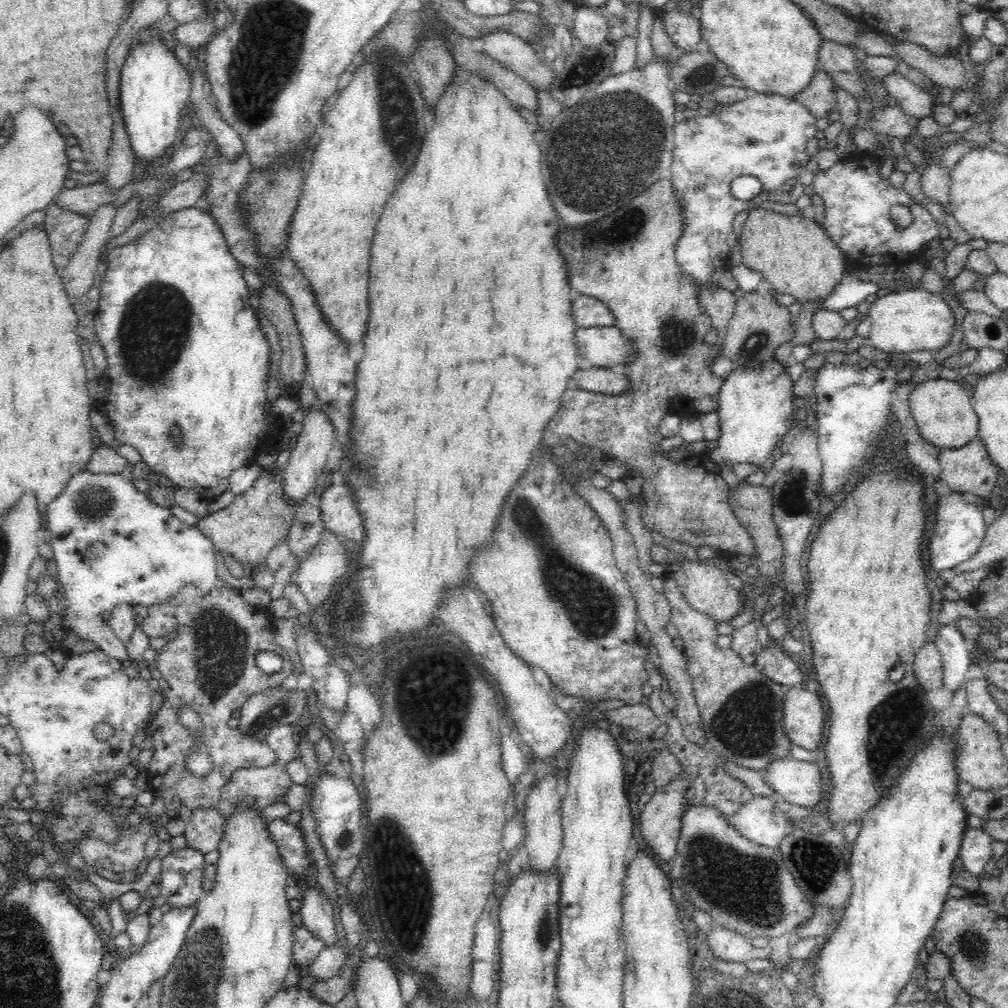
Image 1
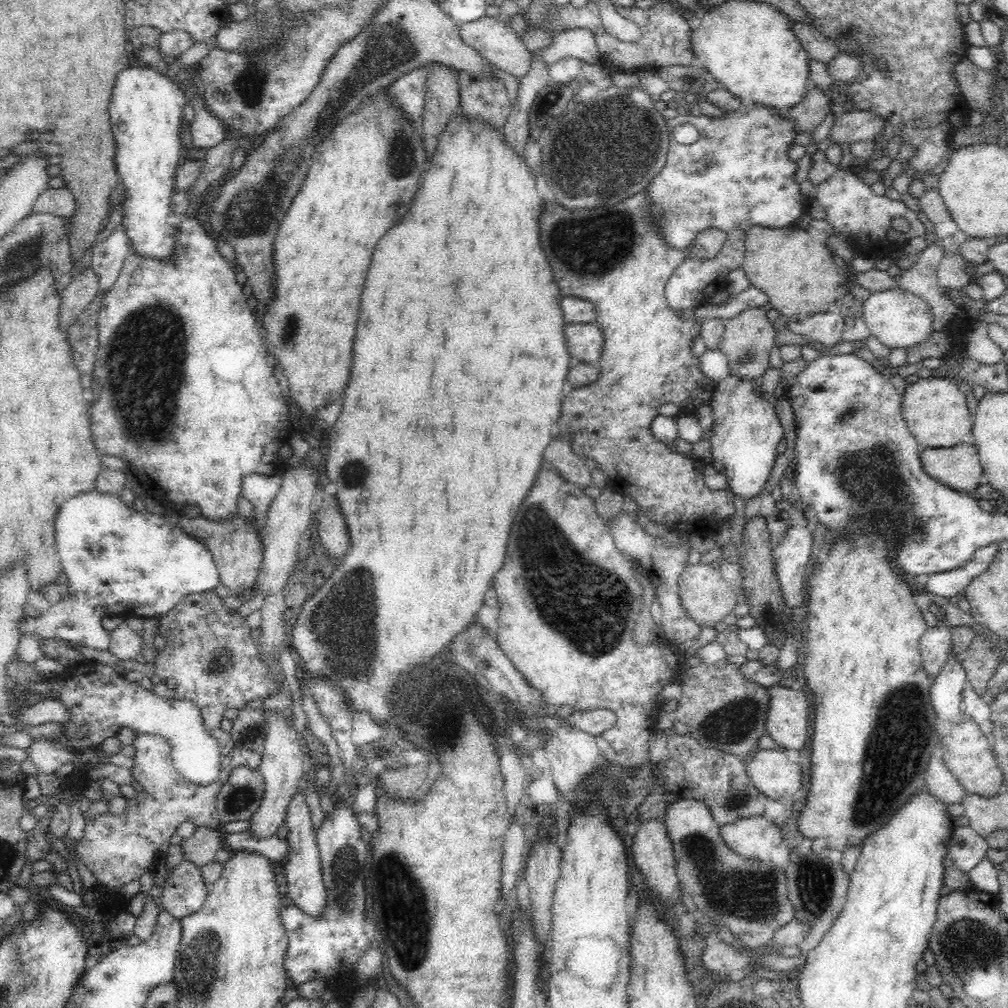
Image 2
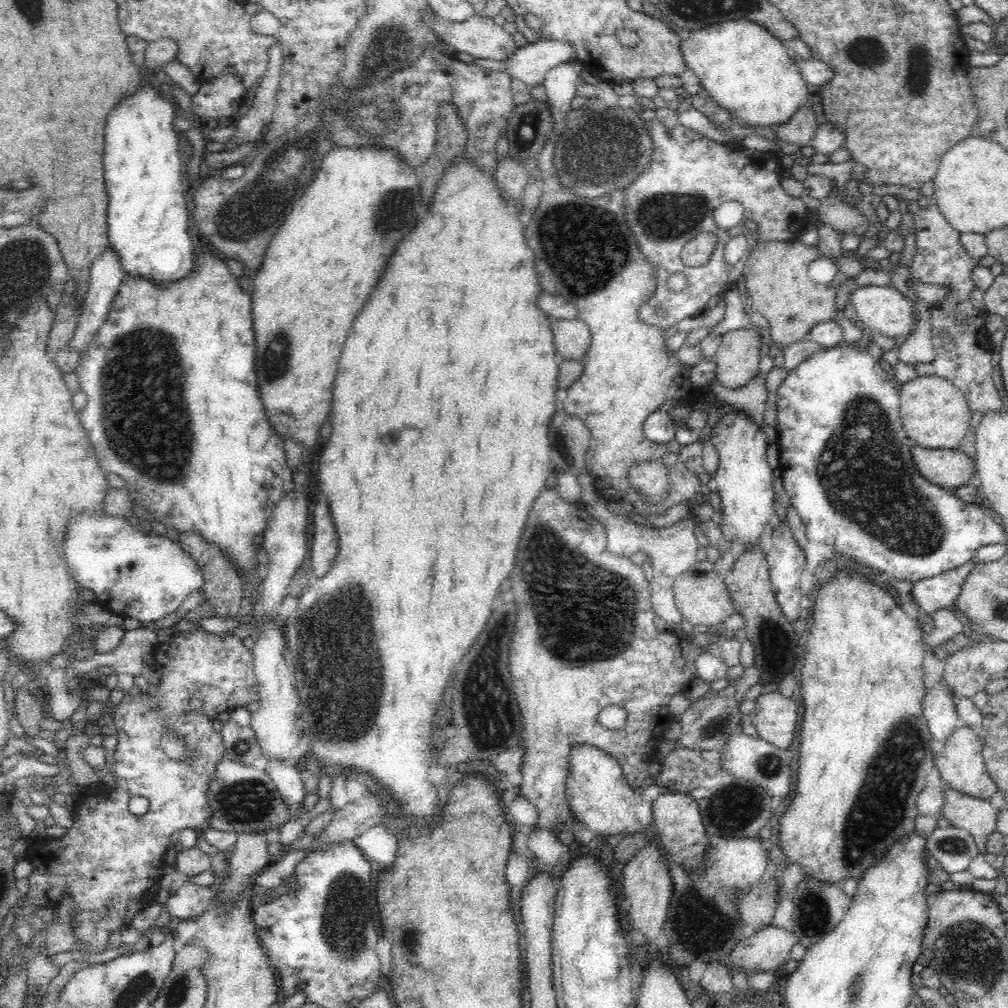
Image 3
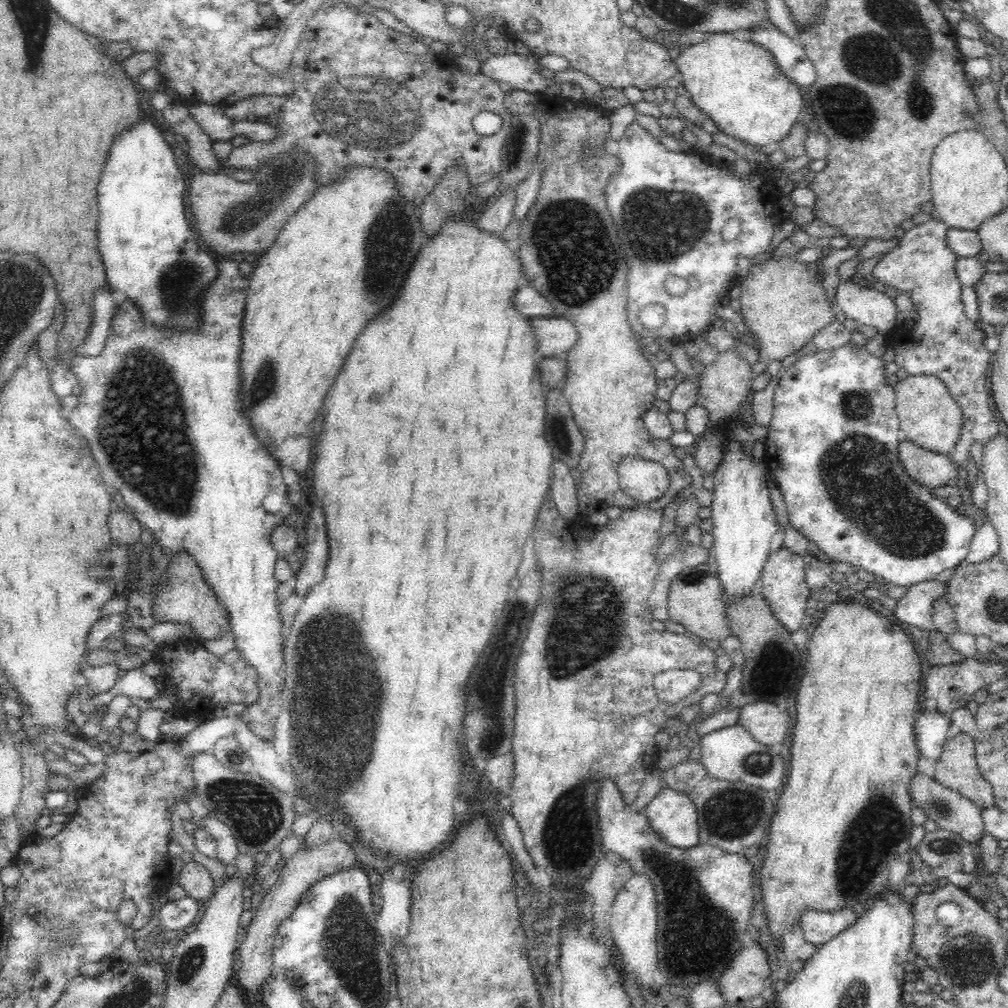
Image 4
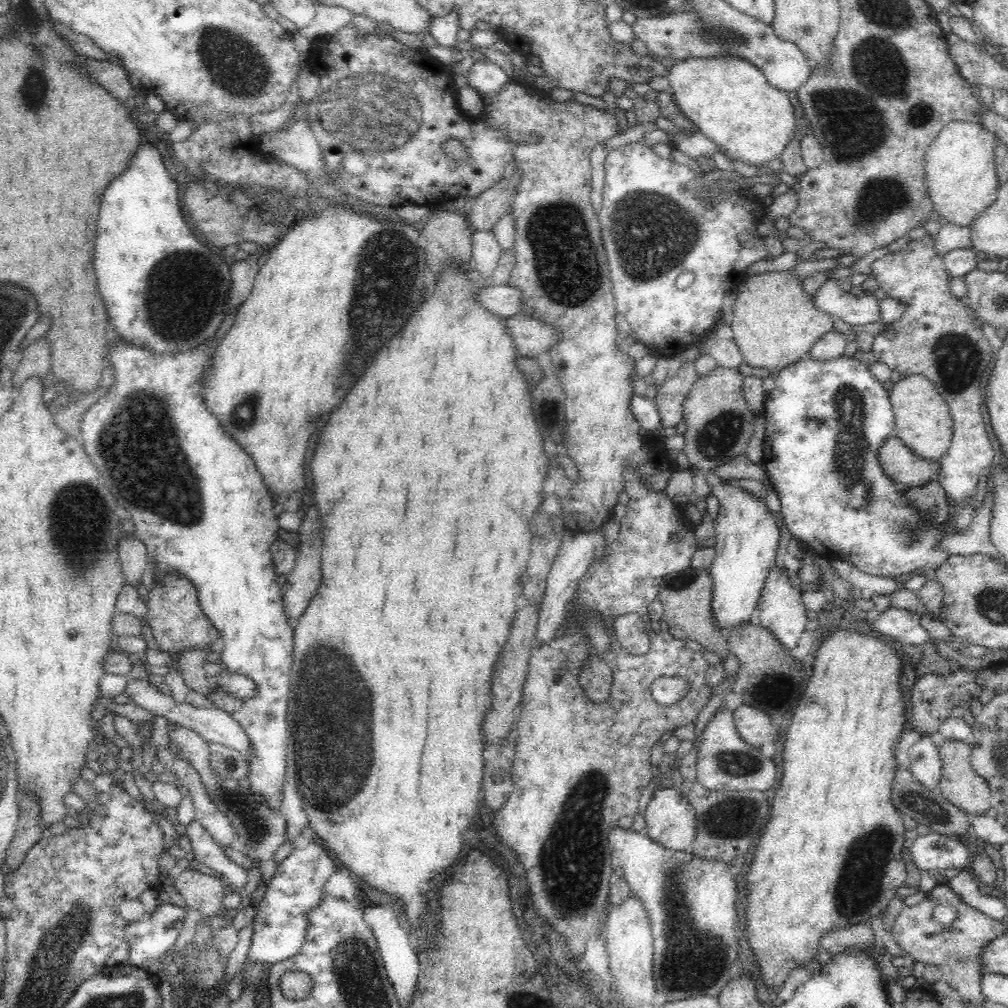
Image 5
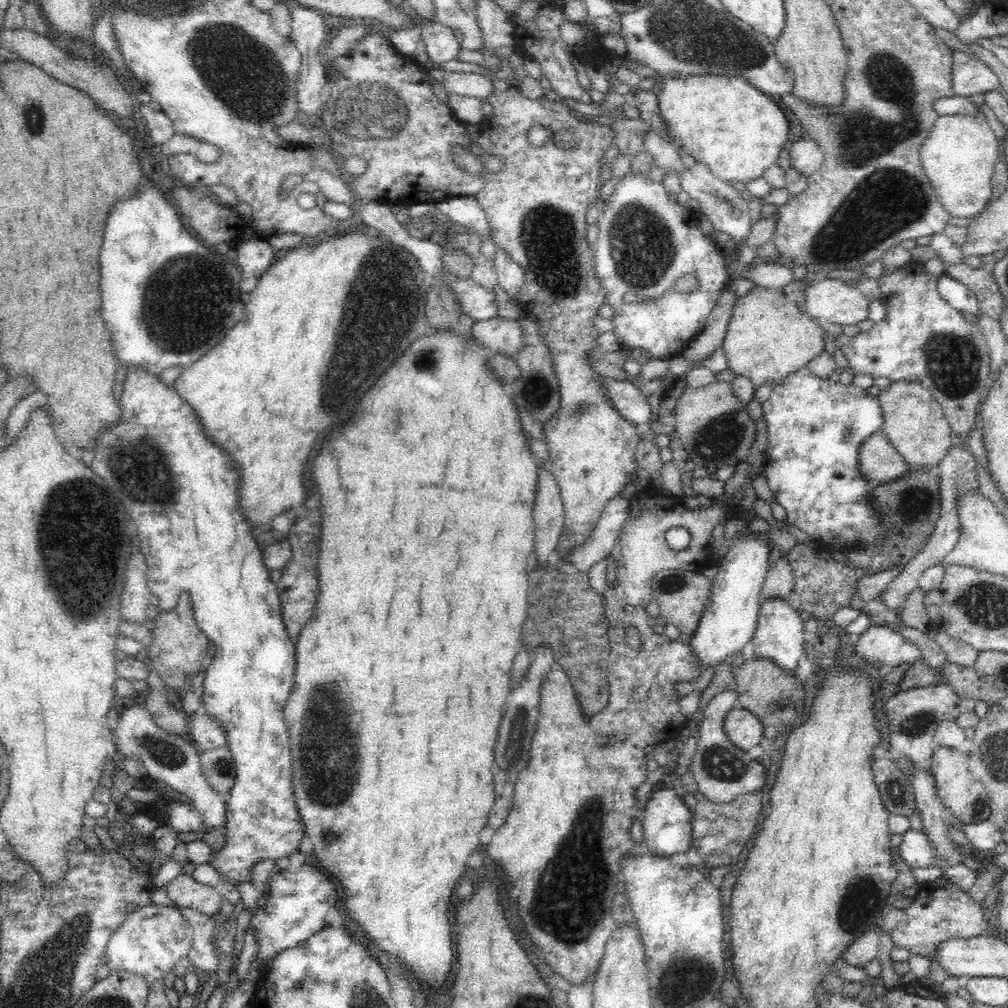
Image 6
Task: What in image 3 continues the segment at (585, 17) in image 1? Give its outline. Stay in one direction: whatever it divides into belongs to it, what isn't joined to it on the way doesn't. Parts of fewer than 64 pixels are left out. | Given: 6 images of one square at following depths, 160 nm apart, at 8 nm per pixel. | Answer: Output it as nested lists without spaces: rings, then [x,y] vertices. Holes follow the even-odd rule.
[[[540,40],[526,43],[502,61],[511,80],[521,80],[529,88],[543,86],[545,74],[554,66],[574,60],[574,49],[566,41]]]

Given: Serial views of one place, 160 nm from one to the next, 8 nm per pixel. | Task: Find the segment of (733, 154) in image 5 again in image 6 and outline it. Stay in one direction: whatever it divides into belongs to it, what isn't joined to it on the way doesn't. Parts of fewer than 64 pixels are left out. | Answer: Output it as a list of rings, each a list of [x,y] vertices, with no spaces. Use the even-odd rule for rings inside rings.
[[[714,75],[671,76],[663,82],[658,97],[658,111],[664,123],[664,134],[680,150],[688,163],[702,163],[716,178],[739,188],[776,165],[790,124],[778,104],[752,87],[746,77]]]

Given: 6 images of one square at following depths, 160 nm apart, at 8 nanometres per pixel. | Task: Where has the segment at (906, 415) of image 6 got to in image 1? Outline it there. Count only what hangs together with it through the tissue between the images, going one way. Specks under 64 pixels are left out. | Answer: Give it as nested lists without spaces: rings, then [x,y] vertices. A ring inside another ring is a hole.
[[[926,380],[909,393],[909,409],[924,441],[941,449],[960,448],[968,444],[978,432],[978,417],[972,398],[962,385],[952,380]]]

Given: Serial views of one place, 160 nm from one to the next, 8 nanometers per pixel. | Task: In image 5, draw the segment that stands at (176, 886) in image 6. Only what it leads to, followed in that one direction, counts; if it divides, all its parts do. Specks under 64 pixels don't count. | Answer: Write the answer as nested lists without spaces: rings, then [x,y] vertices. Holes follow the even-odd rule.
[[[194,869],[184,870],[176,879],[174,887],[190,908],[199,910],[201,916],[214,916],[222,908],[222,899],[227,894],[219,876],[203,874]]]

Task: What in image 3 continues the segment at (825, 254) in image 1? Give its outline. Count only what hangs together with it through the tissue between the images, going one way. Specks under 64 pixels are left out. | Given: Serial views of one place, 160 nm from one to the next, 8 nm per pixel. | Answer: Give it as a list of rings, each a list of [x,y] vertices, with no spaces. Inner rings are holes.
[[[796,237],[790,241],[758,244],[745,264],[746,303],[767,320],[770,340],[783,350],[790,344],[808,339],[811,328],[832,320],[836,309],[836,289],[846,279],[842,272],[830,284],[817,284],[808,276],[808,268],[823,255]]]

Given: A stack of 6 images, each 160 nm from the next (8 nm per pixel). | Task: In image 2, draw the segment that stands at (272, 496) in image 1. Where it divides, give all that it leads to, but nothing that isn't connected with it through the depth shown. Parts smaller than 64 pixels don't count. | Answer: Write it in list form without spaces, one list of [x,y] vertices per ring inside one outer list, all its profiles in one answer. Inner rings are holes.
[[[238,515],[232,522],[211,522],[206,518],[186,517],[182,518],[179,526],[184,533],[200,541],[214,559],[218,580],[222,586],[230,589],[232,596],[246,596],[255,589],[255,580],[260,571],[262,562],[262,538],[256,534],[256,528],[246,524]]]

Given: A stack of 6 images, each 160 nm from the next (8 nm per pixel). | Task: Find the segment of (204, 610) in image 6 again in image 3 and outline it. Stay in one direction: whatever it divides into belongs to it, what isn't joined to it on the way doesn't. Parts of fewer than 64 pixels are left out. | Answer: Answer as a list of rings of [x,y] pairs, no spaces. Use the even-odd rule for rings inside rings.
[[[196,248],[196,270],[192,272],[190,278],[184,278],[180,282],[168,284],[168,286],[157,286],[154,282],[149,282],[144,278],[124,275],[116,298],[112,302],[108,320],[98,329],[95,339],[90,348],[81,355],[78,360],[78,366],[75,368],[75,374],[80,383],[80,390],[87,395],[87,404],[78,409],[78,421],[88,433],[92,448],[96,453],[98,466],[106,474],[114,473],[125,482],[124,488],[128,491],[128,496],[132,504],[142,506],[147,510],[155,521],[162,523],[167,529],[171,528],[182,533],[198,533],[204,537],[208,545],[214,545],[220,549],[220,553],[228,560],[232,561],[234,569],[240,574],[242,585],[253,585],[257,595],[249,601],[250,606],[254,608],[248,621],[258,621],[262,618],[261,602],[261,580],[254,581],[254,576],[258,572],[258,562],[254,560],[258,548],[263,548],[263,532],[268,526],[268,520],[272,518],[272,511],[275,506],[288,493],[294,491],[294,482],[292,481],[292,469],[286,463],[286,454],[284,453],[284,439],[272,429],[268,423],[264,405],[258,395],[258,386],[256,379],[256,370],[254,368],[254,352],[256,352],[256,343],[254,343],[255,334],[252,330],[252,300],[248,292],[240,288],[238,278],[230,273],[225,260],[220,260],[212,252],[204,252],[202,248]]]

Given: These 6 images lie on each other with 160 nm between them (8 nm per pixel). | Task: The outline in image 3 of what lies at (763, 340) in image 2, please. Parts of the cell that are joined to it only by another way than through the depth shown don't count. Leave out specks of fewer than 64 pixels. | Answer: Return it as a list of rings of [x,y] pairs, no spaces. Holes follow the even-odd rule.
[[[734,329],[722,334],[721,345],[716,351],[714,361],[716,361],[715,379],[725,388],[738,389],[751,382],[759,372],[758,362],[760,362],[760,347],[763,342],[763,335],[752,330]]]

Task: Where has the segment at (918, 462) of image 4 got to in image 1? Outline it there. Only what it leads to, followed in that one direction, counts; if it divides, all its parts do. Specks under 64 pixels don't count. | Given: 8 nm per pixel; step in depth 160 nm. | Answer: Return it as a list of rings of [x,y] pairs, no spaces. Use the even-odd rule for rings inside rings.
[[[972,439],[960,448],[941,449],[936,456],[942,489],[972,494],[985,499],[996,483],[996,466],[980,439]]]

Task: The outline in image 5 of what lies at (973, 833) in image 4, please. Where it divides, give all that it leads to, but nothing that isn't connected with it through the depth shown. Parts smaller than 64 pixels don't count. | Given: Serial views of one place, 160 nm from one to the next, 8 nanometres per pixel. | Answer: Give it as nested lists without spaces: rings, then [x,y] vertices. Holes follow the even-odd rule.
[[[904,725],[904,731],[901,735],[899,742],[892,748],[894,754],[894,762],[896,767],[894,768],[894,781],[891,789],[892,805],[896,807],[896,810],[900,814],[909,816],[914,819],[918,825],[929,826],[934,833],[941,835],[949,835],[955,837],[961,835],[968,830],[970,815],[964,813],[960,808],[947,802],[939,789],[934,791],[927,790],[924,786],[921,786],[912,776],[909,771],[910,765],[910,750],[918,740],[920,735],[912,731],[912,727],[909,728]]]

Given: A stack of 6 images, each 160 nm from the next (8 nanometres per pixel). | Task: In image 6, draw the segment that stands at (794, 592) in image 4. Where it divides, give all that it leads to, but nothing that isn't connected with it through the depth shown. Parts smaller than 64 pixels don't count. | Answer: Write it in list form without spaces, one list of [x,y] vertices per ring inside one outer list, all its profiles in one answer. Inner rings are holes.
[[[768,599],[763,602],[757,616],[757,627],[751,638],[754,657],[770,659],[776,666],[795,672],[801,658],[808,656],[809,648],[803,639],[804,621],[797,612],[784,599]]]

